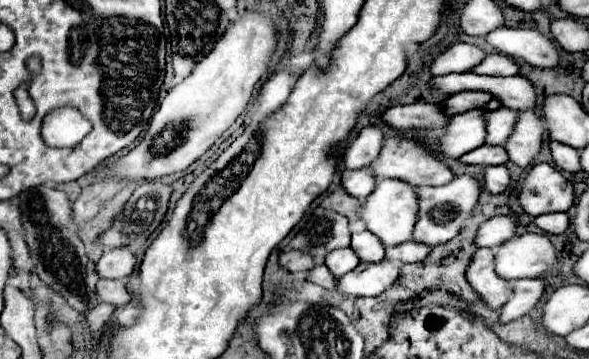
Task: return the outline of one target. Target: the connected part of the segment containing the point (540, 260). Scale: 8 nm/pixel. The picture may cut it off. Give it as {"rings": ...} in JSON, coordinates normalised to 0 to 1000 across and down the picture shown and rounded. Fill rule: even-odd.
{"rings":[[[885,652],[847,685],[840,747],[851,774],[919,774],[946,730],[946,702],[925,652]]]}

